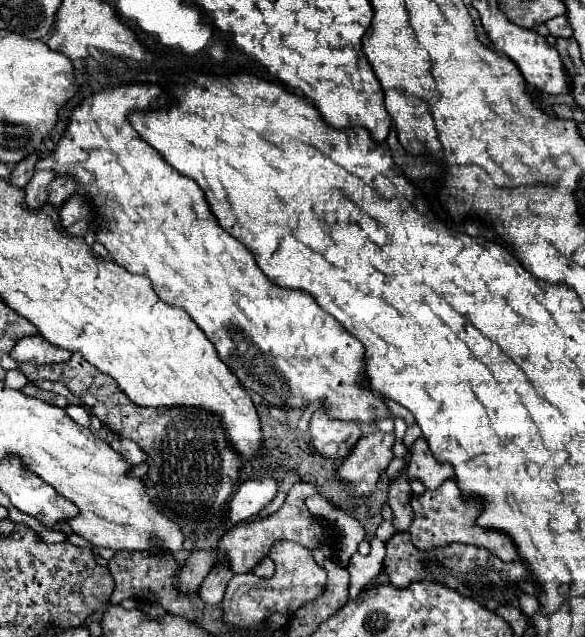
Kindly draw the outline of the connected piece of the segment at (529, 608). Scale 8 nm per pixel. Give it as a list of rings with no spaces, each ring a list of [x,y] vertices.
[[[521,594],[521,596],[519,596],[519,602],[521,602],[521,610],[523,610],[523,614],[529,616],[529,618],[541,610],[539,600],[533,598],[533,596],[529,596],[529,594]]]

